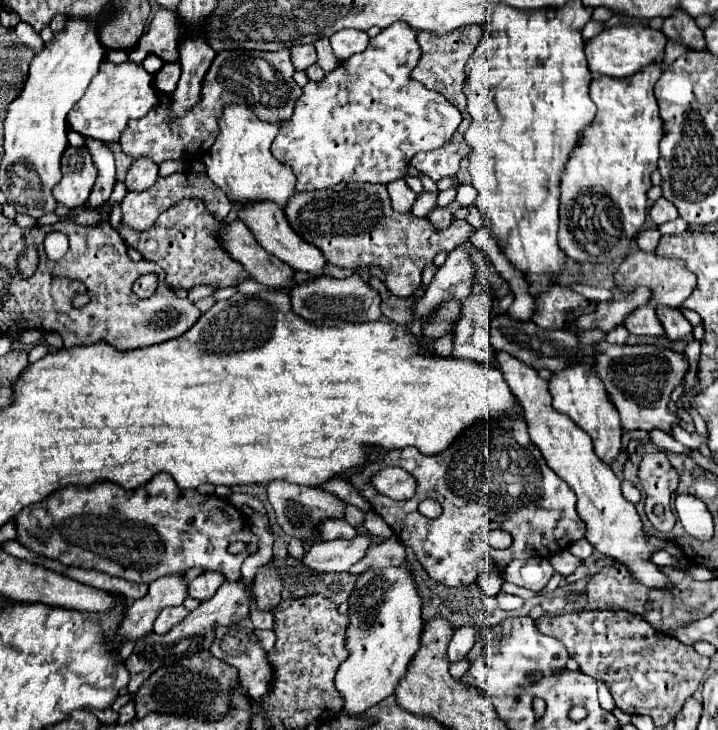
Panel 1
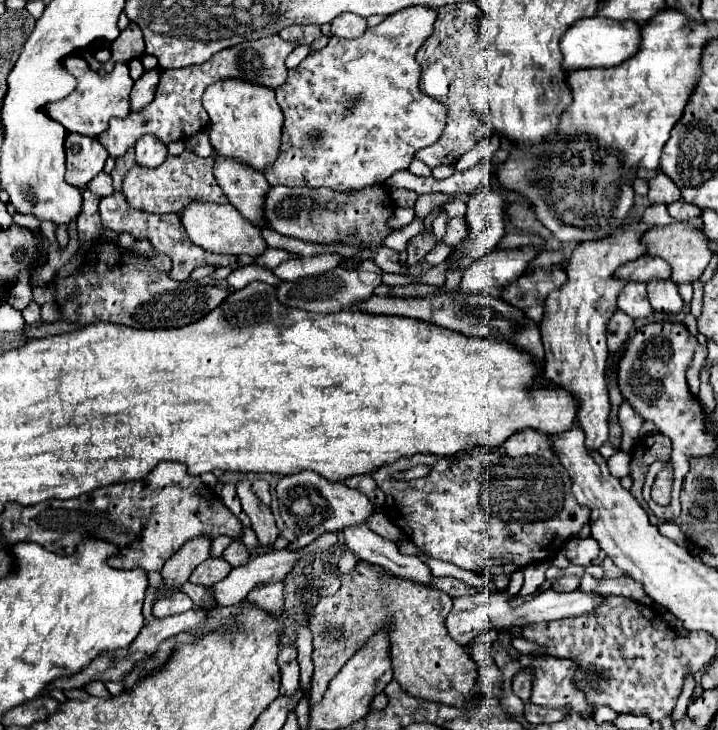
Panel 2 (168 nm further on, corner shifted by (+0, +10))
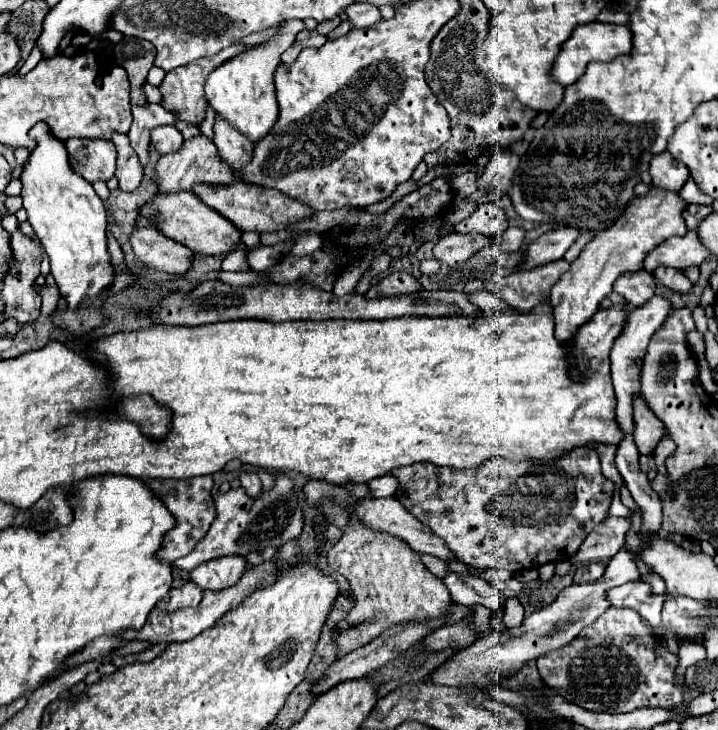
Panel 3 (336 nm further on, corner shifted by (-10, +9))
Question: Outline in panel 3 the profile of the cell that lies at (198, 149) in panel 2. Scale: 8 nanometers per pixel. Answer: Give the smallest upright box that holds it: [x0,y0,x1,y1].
[199,105,215,139]

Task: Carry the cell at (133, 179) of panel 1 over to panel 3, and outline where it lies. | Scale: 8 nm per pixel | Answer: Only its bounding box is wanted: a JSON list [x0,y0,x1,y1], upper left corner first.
[152,125,184,155]

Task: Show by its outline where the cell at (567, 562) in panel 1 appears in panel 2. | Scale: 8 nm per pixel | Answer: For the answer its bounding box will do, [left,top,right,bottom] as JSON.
[574,536,600,566]

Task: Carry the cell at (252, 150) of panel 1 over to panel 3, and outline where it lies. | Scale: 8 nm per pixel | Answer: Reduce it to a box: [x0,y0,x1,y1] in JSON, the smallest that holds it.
[206,19,304,143]

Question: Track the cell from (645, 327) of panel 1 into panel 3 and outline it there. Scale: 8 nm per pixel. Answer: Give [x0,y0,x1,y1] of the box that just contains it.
[614,269,654,307]

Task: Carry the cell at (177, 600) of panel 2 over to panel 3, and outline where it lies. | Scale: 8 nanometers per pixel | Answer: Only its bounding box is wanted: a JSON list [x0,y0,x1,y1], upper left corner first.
[158,581,202,611]

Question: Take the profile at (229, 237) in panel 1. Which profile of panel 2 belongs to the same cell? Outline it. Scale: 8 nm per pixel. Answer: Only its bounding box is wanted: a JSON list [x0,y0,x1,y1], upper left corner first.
[180,204,268,258]

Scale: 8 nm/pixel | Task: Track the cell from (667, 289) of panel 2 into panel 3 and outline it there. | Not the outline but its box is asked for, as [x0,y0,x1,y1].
[654,265,692,293]

